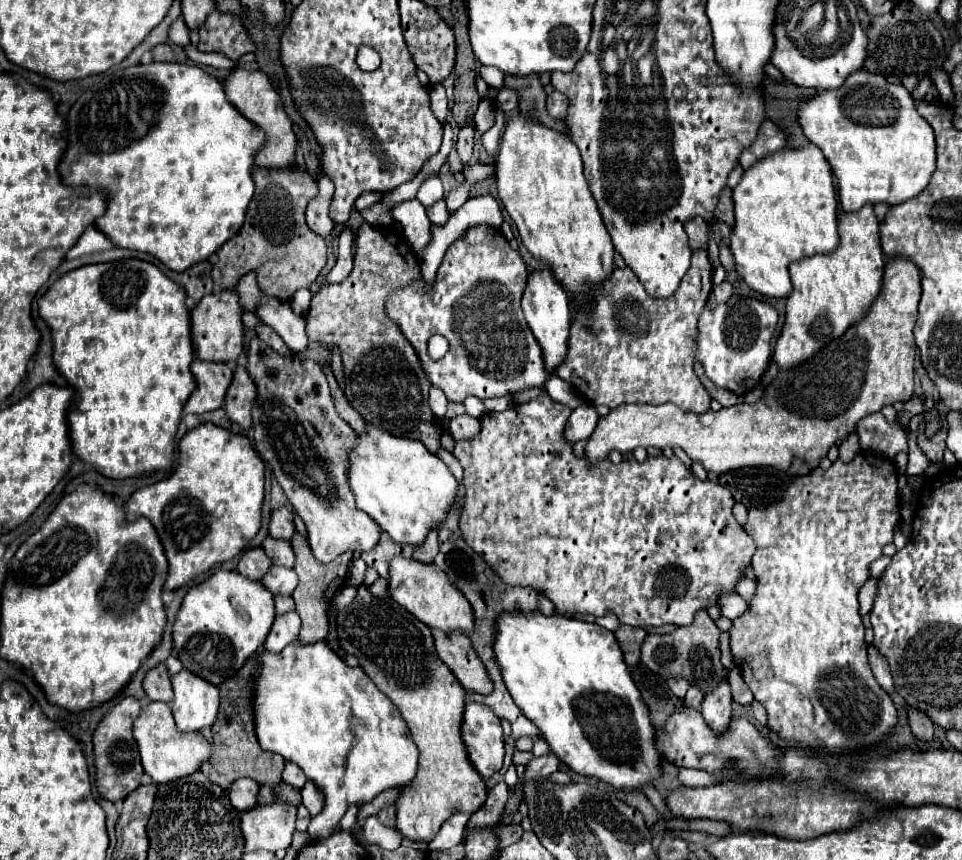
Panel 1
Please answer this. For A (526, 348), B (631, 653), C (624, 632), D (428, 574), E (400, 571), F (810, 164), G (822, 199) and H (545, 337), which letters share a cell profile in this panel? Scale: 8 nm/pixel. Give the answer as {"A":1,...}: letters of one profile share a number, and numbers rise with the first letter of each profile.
{"A":1,"B":2,"C":2,"D":3,"E":3,"F":4,"G":4,"H":5}

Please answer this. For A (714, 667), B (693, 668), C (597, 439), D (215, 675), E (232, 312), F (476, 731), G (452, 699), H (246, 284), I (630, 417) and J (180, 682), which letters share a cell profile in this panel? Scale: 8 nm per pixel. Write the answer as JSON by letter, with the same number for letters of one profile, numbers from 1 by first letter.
{"A":1,"B":1,"C":2,"D":3,"E":4,"F":5,"G":6,"H":7,"I":2,"J":8}

